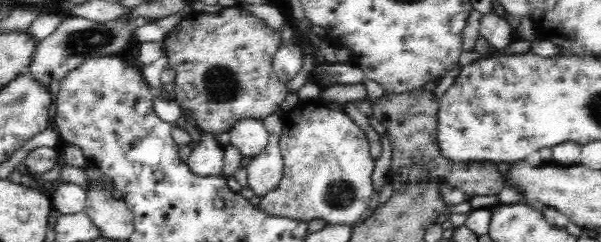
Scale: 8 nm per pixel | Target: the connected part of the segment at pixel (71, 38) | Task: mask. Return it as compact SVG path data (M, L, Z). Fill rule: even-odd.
M65 16L52 34L44 40L38 41L36 52L32 54L30 64L26 66L26 69L40 87L44 87L46 92L50 92L49 87L52 80L62 80L72 69L79 67L85 60L108 55L120 56L122 50L133 45L131 35L137 27L154 24L156 21L155 18L139 17L128 24L123 24L118 20L108 22L108 24L95 24L81 18L81 16Z

